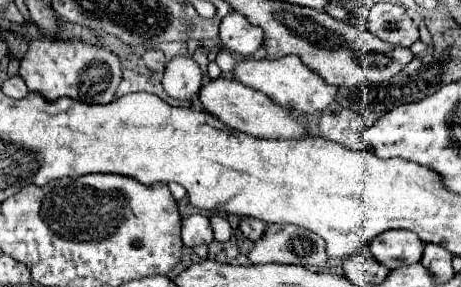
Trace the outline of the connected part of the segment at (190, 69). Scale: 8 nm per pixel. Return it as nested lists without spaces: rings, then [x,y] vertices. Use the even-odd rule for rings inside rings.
[[[173,57],[165,67],[161,83],[169,97],[193,101],[199,97],[199,91],[203,87],[203,75],[191,57]]]

